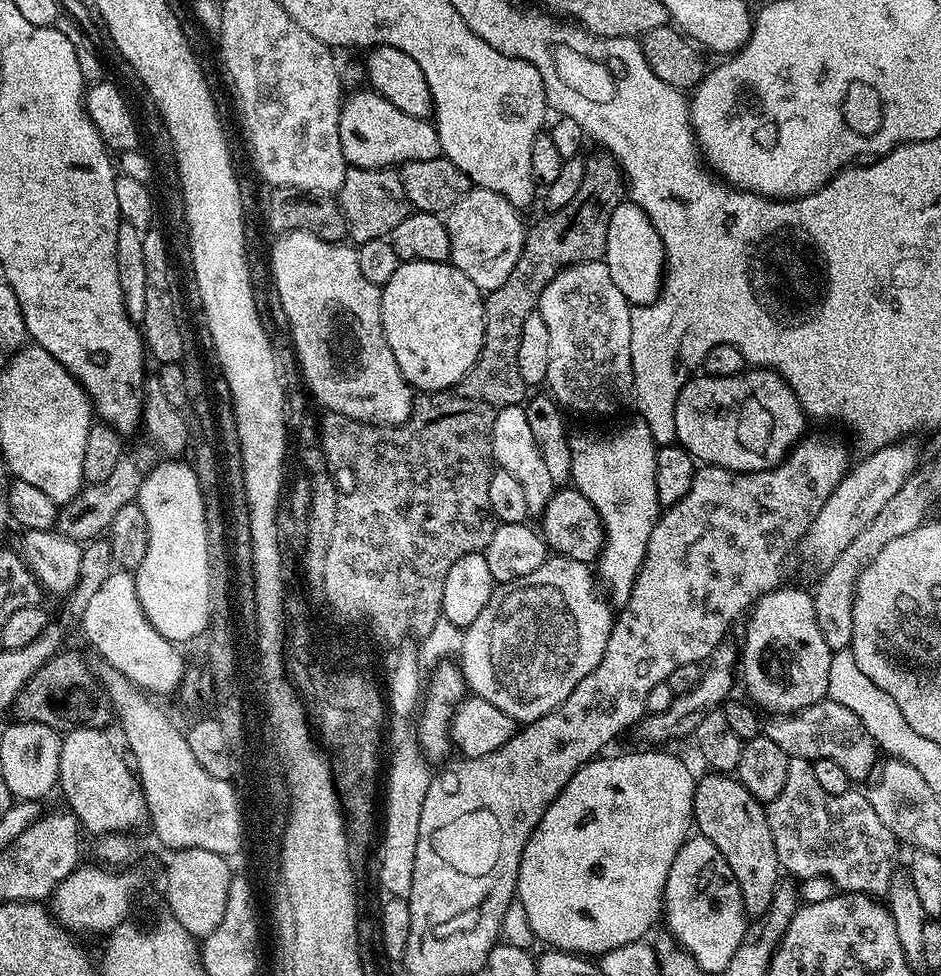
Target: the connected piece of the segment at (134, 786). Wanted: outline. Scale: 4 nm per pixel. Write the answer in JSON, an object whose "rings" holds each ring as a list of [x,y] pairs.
{"rings":[[[72,728],[60,738],[60,753],[58,754],[58,792],[64,795],[67,807],[75,814],[80,827],[85,833],[95,834],[128,834],[131,828],[145,823],[148,816],[147,802],[144,800],[143,787],[133,765],[120,757],[118,749],[112,745],[112,740],[104,732],[96,728]]]}

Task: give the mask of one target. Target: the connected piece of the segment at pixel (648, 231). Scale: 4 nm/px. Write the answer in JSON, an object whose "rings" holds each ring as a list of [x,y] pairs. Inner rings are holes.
{"rings":[[[621,202],[610,218],[610,230],[606,234],[604,265],[610,270],[610,278],[618,285],[618,290],[633,306],[652,304],[660,297],[662,269],[665,267],[664,247],[658,238],[658,230],[650,222],[648,215],[631,202]]]}

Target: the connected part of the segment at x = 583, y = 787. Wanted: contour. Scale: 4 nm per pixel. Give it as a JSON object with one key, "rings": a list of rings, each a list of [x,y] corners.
{"rings":[[[612,756],[609,760],[604,759],[597,758],[591,764],[580,767],[574,774],[574,778],[566,782],[562,794],[554,798],[546,814],[542,814],[539,826],[534,830],[534,834],[530,834],[526,842],[526,850],[520,859],[516,883],[516,894],[526,910],[526,918],[530,918],[530,930],[533,937],[539,943],[541,940],[549,949],[574,952],[585,958],[599,958],[610,950],[618,950],[618,946],[626,946],[635,940],[644,940],[657,927],[655,926],[656,919],[659,916],[661,919],[664,908],[664,887],[668,881],[672,859],[678,854],[682,838],[687,837],[690,832],[690,797],[694,784],[691,779],[688,781],[688,768],[680,764],[678,757]]]}

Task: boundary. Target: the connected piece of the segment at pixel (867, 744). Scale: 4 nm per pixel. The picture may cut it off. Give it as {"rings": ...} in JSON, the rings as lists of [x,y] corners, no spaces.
{"rings":[[[825,698],[814,706],[806,706],[801,712],[780,714],[769,720],[772,721],[763,725],[763,735],[768,736],[770,742],[782,746],[788,757],[797,756],[811,761],[830,758],[830,762],[838,762],[838,766],[846,770],[853,782],[867,781],[877,767],[878,747],[875,741],[858,715],[838,702]]]}

